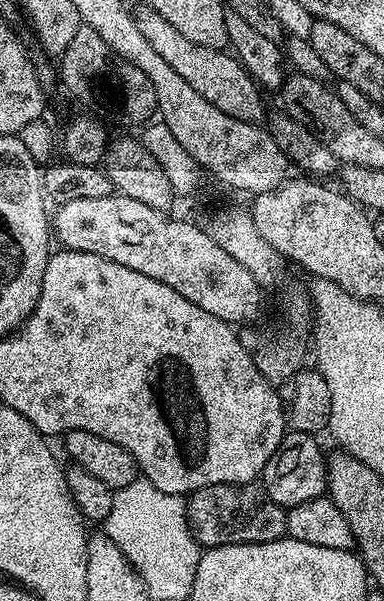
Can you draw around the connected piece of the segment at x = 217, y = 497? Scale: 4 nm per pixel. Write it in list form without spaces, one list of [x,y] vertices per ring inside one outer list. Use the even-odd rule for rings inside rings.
[[[214,484],[187,495],[188,526],[202,548],[234,544],[266,544],[288,533],[288,510],[274,504],[263,485]]]

